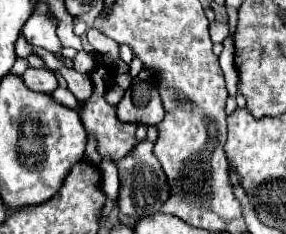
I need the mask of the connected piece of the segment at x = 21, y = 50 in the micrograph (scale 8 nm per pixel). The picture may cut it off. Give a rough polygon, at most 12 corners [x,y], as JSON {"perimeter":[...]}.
{"perimeter":[[20,35],[16,41],[16,55],[28,57],[36,53],[36,45]]}

